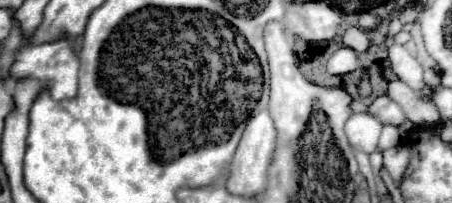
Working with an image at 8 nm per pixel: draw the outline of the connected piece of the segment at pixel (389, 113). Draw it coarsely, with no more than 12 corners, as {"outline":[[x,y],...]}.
{"outline":[[377,97],[367,113],[383,125],[403,125],[407,121],[395,101]]}

